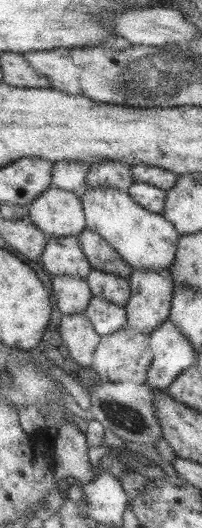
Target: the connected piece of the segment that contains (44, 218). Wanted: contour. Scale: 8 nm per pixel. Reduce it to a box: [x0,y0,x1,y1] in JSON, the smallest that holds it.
[28,186,86,236]

